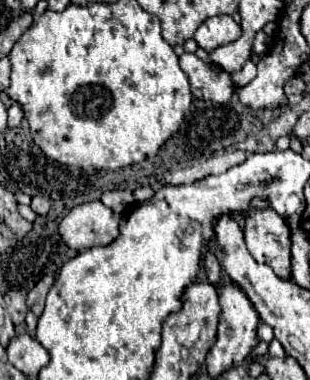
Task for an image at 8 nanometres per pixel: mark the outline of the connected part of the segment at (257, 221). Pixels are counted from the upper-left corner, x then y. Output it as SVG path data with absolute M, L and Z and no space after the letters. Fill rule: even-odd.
M253 198L249 210L245 214L245 242L247 250L257 262L265 262L273 268L273 272L283 278L291 280L291 228L283 216L279 216L267 198Z

